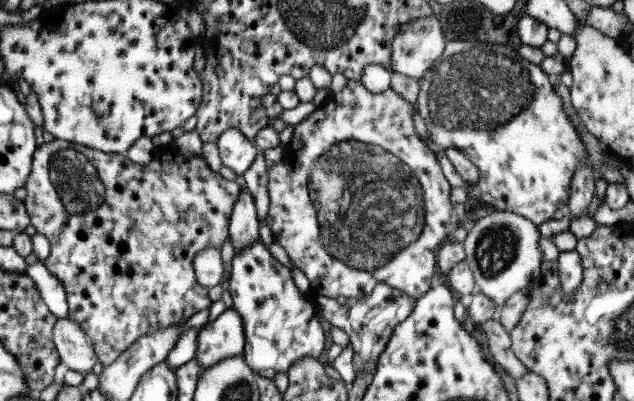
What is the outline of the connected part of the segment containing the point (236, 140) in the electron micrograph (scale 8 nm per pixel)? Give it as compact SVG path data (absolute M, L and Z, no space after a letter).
M234 129L224 131L215 143L221 165L234 171L236 175L242 176L258 153L252 141Z

